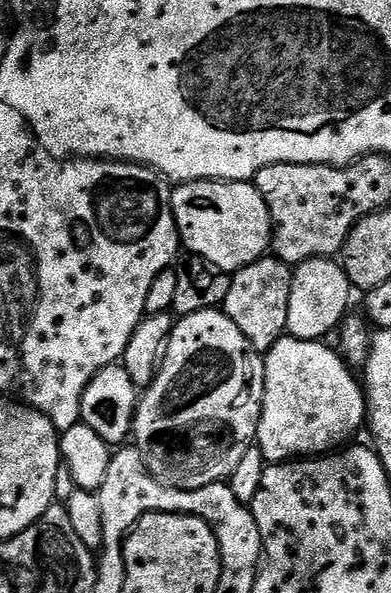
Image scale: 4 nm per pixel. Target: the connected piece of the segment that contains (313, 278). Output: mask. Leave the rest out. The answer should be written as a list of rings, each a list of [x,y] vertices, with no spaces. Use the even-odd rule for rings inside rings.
[[[334,258],[310,259],[300,263],[292,270],[291,288],[289,289],[289,317],[287,318],[286,334],[292,339],[314,339],[316,341],[326,340],[327,334],[334,332],[342,324],[348,314],[347,306],[351,303],[353,288],[342,266]]]

